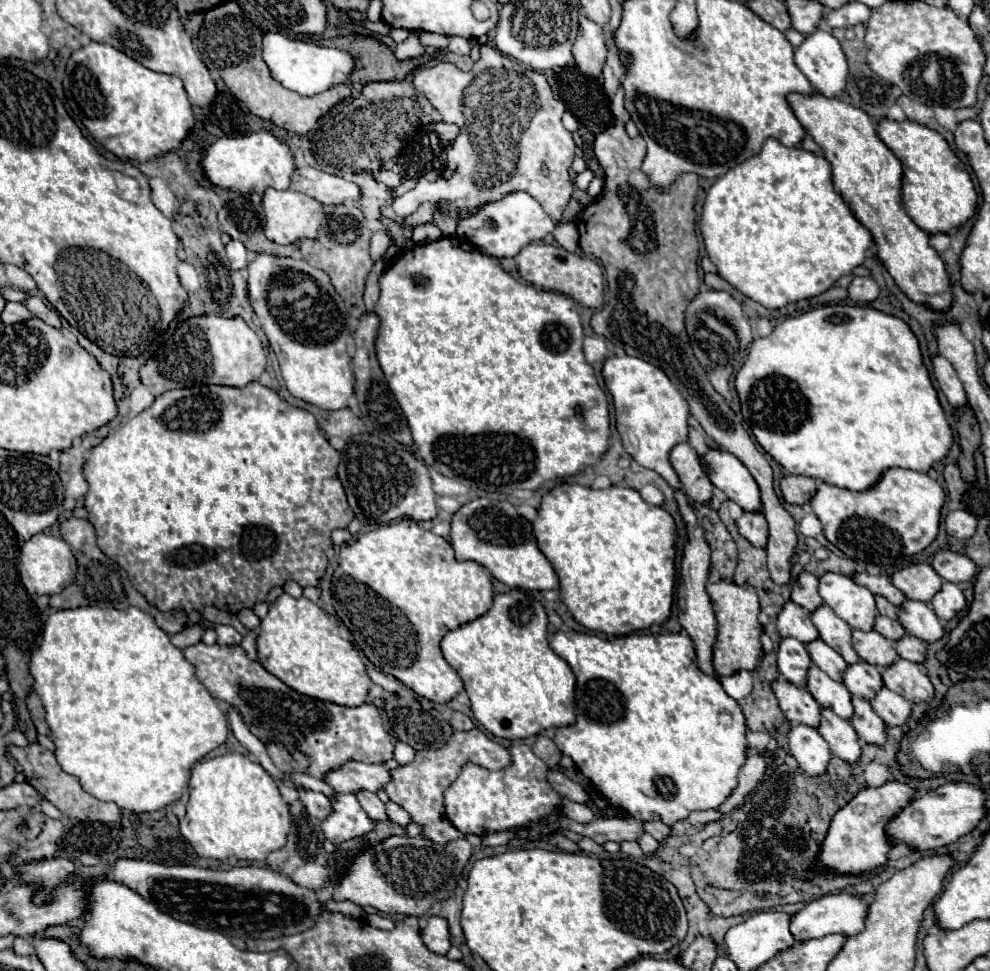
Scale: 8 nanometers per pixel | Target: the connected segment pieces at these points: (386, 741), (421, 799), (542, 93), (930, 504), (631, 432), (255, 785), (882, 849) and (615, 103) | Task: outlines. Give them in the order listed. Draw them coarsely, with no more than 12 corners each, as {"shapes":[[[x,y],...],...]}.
{"shapes":[[[238,644],[184,656],[206,690],[264,744],[324,780],[350,760],[384,764],[392,736],[374,704],[304,696]],[[482,730],[454,732],[392,770],[386,794],[446,844],[464,838],[444,792],[466,762],[506,768],[506,746]],[[480,46],[470,72],[416,70],[460,128],[406,218],[528,192],[560,220],[574,138],[546,78]],[[890,468],[810,508],[848,558],[890,566],[934,542],[946,494]],[[608,358],[616,430],[672,488],[688,402],[660,368]],[[258,762],[194,764],[179,829],[198,856],[266,860],[288,804]],[[906,782],[860,790],[832,820],[818,866],[862,874],[888,862],[886,824]],[[620,85],[611,100],[617,122],[626,124],[630,115],[624,106],[624,89]]]}

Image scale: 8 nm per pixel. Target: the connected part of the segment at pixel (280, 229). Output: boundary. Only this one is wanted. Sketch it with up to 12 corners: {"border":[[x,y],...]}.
{"border":[[268,188],[262,206],[266,238],[294,244],[316,238],[322,204]]}

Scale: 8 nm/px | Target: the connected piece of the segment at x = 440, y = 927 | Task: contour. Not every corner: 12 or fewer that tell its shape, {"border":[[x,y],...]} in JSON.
{"border":[[430,916],[422,940],[432,952],[450,950],[450,930],[442,916]]}

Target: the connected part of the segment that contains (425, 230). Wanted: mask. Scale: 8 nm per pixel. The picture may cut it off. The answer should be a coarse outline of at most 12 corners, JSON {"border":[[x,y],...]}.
{"border":[[434,224],[414,230],[416,244],[434,242],[442,238]]}

